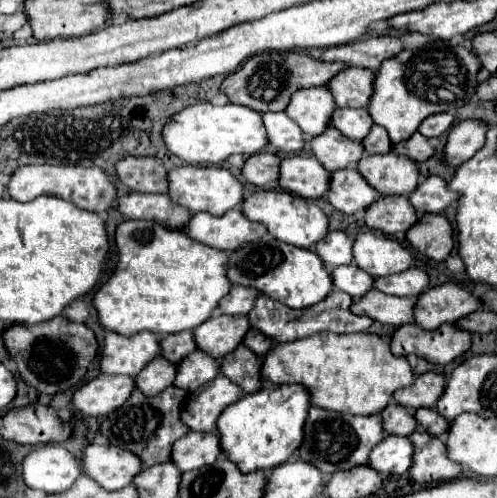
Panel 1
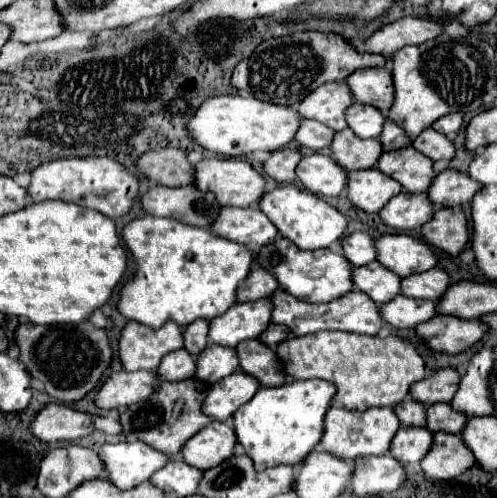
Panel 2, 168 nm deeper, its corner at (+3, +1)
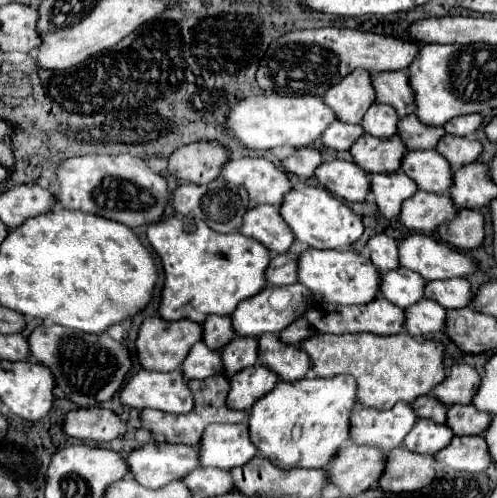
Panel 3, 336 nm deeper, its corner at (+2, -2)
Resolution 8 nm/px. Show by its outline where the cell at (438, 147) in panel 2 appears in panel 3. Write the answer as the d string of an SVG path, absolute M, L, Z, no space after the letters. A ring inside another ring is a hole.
M445 135L439 139L435 151L439 151L453 169L459 169L467 163L473 163L481 153L481 143L477 139L465 139L455 135Z

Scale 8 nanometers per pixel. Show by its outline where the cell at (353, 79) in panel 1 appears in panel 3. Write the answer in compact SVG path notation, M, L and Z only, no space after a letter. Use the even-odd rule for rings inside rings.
M405 71L377 73L371 77L371 81L377 103L391 105L401 117L413 113L413 93L409 91L409 81Z

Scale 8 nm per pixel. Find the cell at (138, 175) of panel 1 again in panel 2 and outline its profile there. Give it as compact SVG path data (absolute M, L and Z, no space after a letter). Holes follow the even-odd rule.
M180 148L150 150L138 158L138 168L150 180L164 186L180 186L180 182L194 182L194 166Z

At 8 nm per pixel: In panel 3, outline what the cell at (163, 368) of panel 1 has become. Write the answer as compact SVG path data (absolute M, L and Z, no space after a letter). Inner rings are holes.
M195 343L189 355L181 363L181 373L185 379L207 379L221 373L221 355L209 351L205 343Z

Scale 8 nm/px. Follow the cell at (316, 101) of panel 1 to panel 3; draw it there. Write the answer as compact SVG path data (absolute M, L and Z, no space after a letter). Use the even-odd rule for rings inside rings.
M353 71L341 83L333 85L325 95L323 103L335 113L337 121L357 125L363 113L373 103L375 93L371 87L371 73Z

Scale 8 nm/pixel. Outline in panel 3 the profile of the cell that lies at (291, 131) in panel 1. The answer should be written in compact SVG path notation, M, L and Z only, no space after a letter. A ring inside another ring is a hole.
M331 123L321 133L321 143L333 151L347 151L357 137L365 131L361 125L347 125L347 123Z

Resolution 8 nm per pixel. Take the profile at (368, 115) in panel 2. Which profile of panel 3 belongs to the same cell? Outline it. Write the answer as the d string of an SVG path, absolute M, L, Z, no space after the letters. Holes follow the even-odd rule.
M373 103L367 113L361 119L361 127L365 129L365 133L373 135L373 137L391 137L397 131L397 113L393 107L389 105L377 105Z

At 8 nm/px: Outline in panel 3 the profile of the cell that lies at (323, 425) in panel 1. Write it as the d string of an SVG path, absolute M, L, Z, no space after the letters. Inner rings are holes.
M397 403L387 411L355 407L349 421L351 443L391 451L403 443L405 435L413 429L413 423L417 423L417 415L413 415L411 405Z

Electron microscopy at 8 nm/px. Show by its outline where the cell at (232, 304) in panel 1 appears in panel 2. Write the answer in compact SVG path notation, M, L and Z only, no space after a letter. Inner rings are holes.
M256 268L250 272L250 276L240 284L238 288L238 302L252 302L262 296L270 296L278 290L276 278L270 272L264 272L264 268Z

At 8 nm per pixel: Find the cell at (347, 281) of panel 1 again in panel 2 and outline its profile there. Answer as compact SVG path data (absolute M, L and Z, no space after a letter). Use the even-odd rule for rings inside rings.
M372 262L356 268L354 284L358 290L366 292L376 304L384 304L394 300L400 294L400 276L396 272L384 268L380 262Z

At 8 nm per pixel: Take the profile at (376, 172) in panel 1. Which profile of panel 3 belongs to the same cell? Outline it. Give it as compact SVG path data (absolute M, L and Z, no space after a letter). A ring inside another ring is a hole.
M409 151L401 159L401 167L405 175L409 175L419 191L427 193L447 193L451 187L451 167L437 151Z

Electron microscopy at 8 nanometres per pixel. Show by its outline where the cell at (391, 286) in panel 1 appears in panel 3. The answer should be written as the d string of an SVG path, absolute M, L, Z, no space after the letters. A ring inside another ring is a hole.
M453 277L445 281L429 281L425 283L423 297L437 301L445 309L461 309L471 303L471 285L463 277Z

